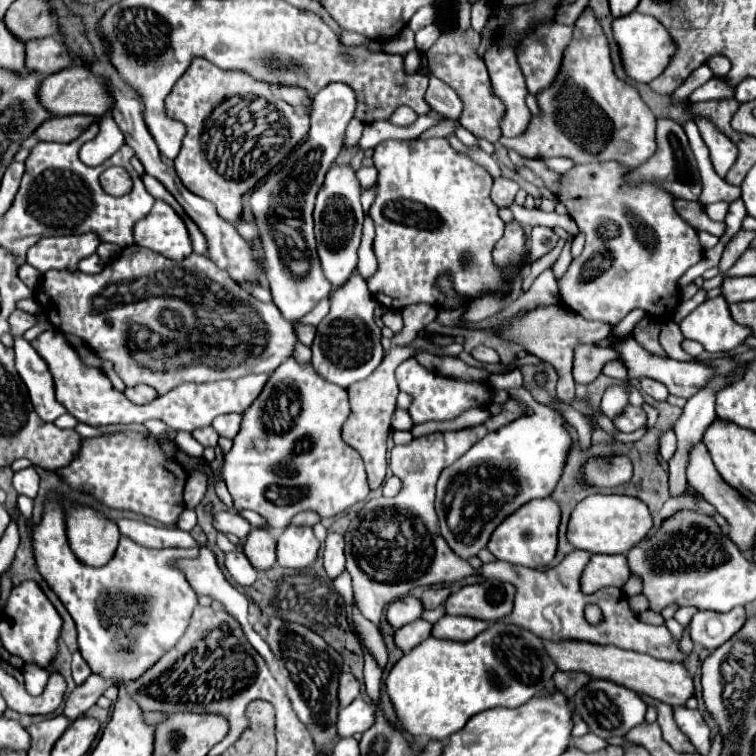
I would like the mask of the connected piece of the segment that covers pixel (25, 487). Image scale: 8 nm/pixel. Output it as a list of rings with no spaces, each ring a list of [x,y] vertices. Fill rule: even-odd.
[[[28,467],[28,469],[16,471],[14,473],[14,487],[20,495],[34,499],[36,493],[38,493],[38,473],[36,473],[36,469]]]

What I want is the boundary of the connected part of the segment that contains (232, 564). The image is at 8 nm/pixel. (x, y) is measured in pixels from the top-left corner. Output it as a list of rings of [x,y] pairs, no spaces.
[[[244,551],[226,553],[226,569],[238,585],[252,585],[258,579],[258,571],[248,563]]]

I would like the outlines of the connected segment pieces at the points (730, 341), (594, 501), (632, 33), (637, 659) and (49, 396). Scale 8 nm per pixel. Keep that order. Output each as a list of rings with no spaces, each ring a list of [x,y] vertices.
[[[716,297],[696,307],[684,323],[680,323],[680,329],[686,339],[700,341],[706,351],[732,351],[750,337],[750,329],[738,325],[730,317],[724,297]]]
[[[590,495],[576,505],[568,523],[568,541],[590,553],[626,553],[652,529],[648,505],[628,495]]]
[[[632,11],[630,15],[614,19],[612,29],[614,29],[616,43],[620,45],[624,69],[626,69],[628,77],[638,83],[650,83],[652,79],[656,79],[668,67],[670,59],[676,53],[676,43],[674,43],[674,39],[670,39],[670,33],[666,31],[666,27],[650,15]]]
[[[544,641],[548,655],[556,663],[560,671],[586,671],[596,679],[610,679],[614,683],[620,683],[628,689],[642,691],[658,701],[670,703],[672,707],[676,705],[686,705],[686,701],[696,693],[692,675],[682,663],[674,661],[662,661],[654,659],[650,655],[634,653],[634,651],[624,651],[618,647],[602,647],[594,643],[584,643],[584,641],[562,641],[562,643],[550,643]]]
[[[22,337],[14,339],[14,353],[16,353],[16,369],[28,387],[38,417],[42,421],[56,421],[60,415],[66,413],[66,407],[62,407],[56,401],[52,375],[46,363],[40,359],[34,347]]]

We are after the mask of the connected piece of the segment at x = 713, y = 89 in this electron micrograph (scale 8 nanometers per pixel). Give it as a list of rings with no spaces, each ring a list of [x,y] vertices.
[[[714,77],[708,83],[704,83],[702,87],[694,89],[688,97],[690,103],[700,103],[700,101],[710,101],[710,99],[728,99],[734,95],[734,87],[730,87],[728,83],[724,83],[722,79]]]

